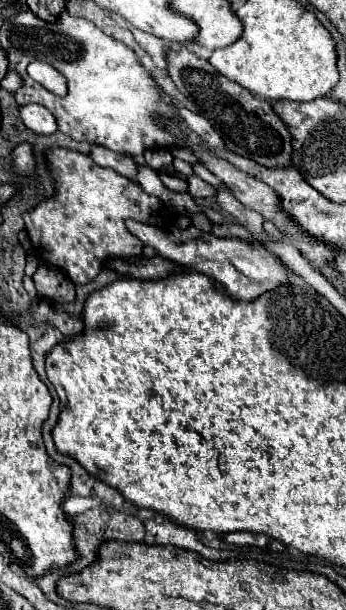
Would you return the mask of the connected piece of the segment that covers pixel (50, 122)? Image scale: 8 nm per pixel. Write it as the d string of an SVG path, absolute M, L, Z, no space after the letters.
M39 104L21 106L19 112L21 112L23 124L29 130L33 130L33 132L39 132L39 134L55 134L59 130L57 120L43 106L39 106Z

